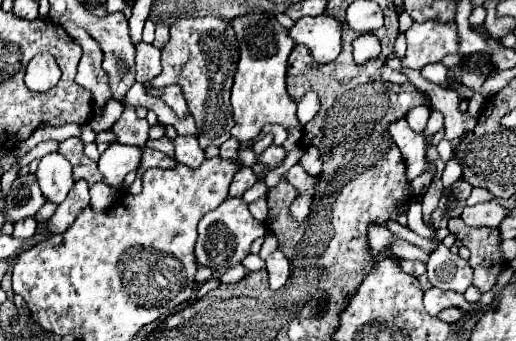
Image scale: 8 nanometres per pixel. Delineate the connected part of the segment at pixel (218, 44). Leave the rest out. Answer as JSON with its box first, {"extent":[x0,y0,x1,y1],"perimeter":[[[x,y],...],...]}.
{"extent":[150,17,238,149],"perimeter":[[[188,17],[178,19],[170,27],[170,41],[162,49],[162,73],[150,80],[155,88],[176,83],[182,87],[188,109],[196,119],[198,143],[202,149],[208,145],[222,145],[230,137],[234,125],[230,107],[230,87],[236,75],[238,39],[232,31],[232,21],[224,17]]]}

